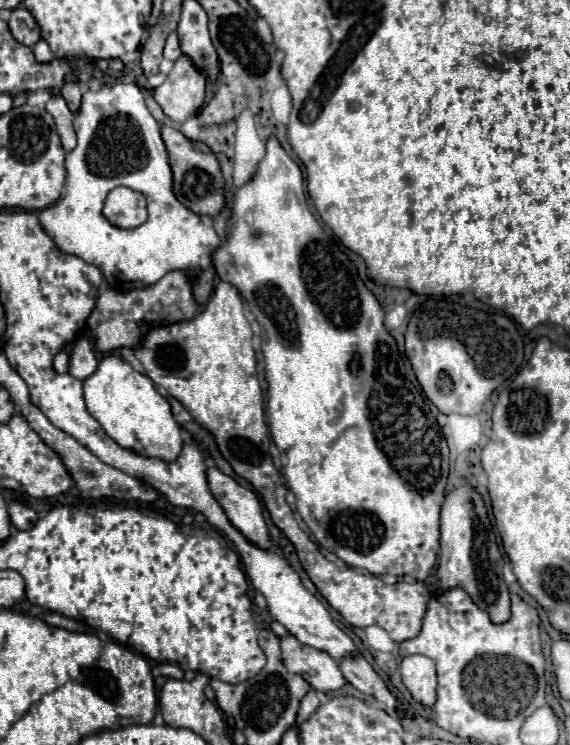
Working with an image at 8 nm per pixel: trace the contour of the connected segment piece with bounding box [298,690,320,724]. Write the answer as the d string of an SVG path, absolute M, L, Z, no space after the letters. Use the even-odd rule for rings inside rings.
M310 690L310 692L304 696L304 700L300 702L300 710L298 710L298 724L300 724L300 720L306 720L308 716L312 716L312 712L318 708L318 704L320 704L318 692L316 692L316 690Z

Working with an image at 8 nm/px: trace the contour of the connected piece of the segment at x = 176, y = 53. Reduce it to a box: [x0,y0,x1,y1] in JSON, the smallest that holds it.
[164,32,182,60]

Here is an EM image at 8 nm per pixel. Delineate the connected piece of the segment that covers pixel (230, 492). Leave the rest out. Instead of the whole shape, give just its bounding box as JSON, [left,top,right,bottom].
[208,468,272,550]

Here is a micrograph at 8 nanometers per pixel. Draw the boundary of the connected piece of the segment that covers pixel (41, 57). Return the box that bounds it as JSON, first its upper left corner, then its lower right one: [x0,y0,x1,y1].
[32,40,54,64]

